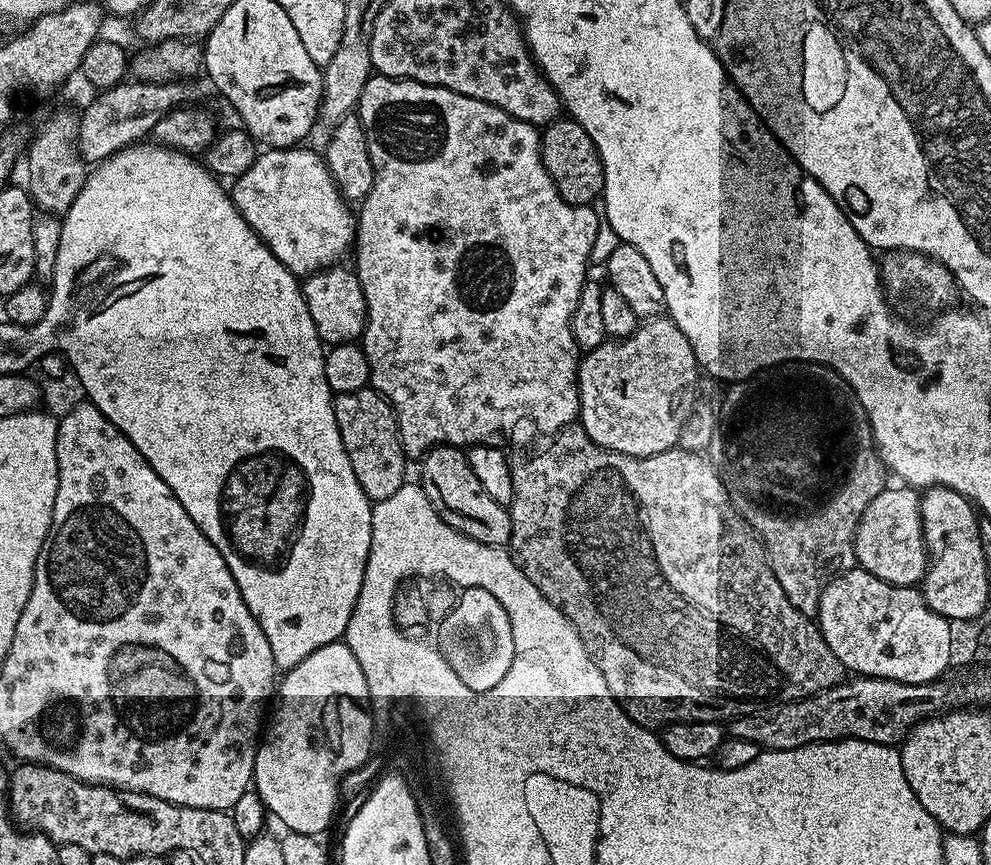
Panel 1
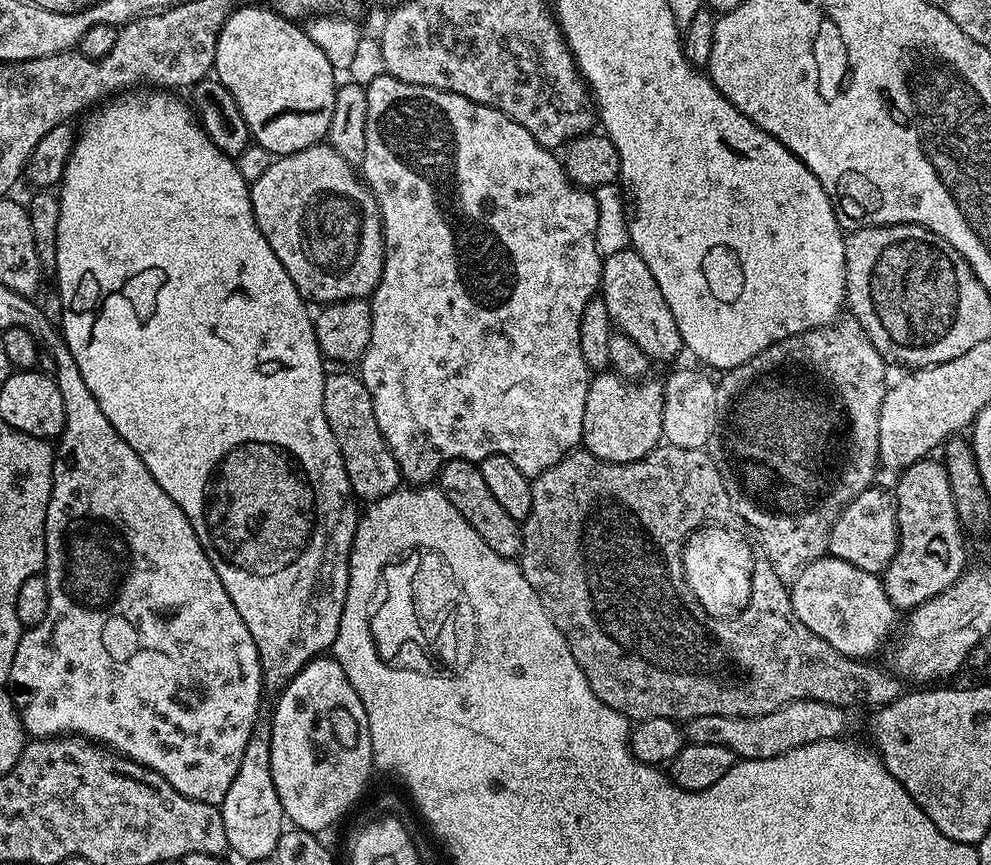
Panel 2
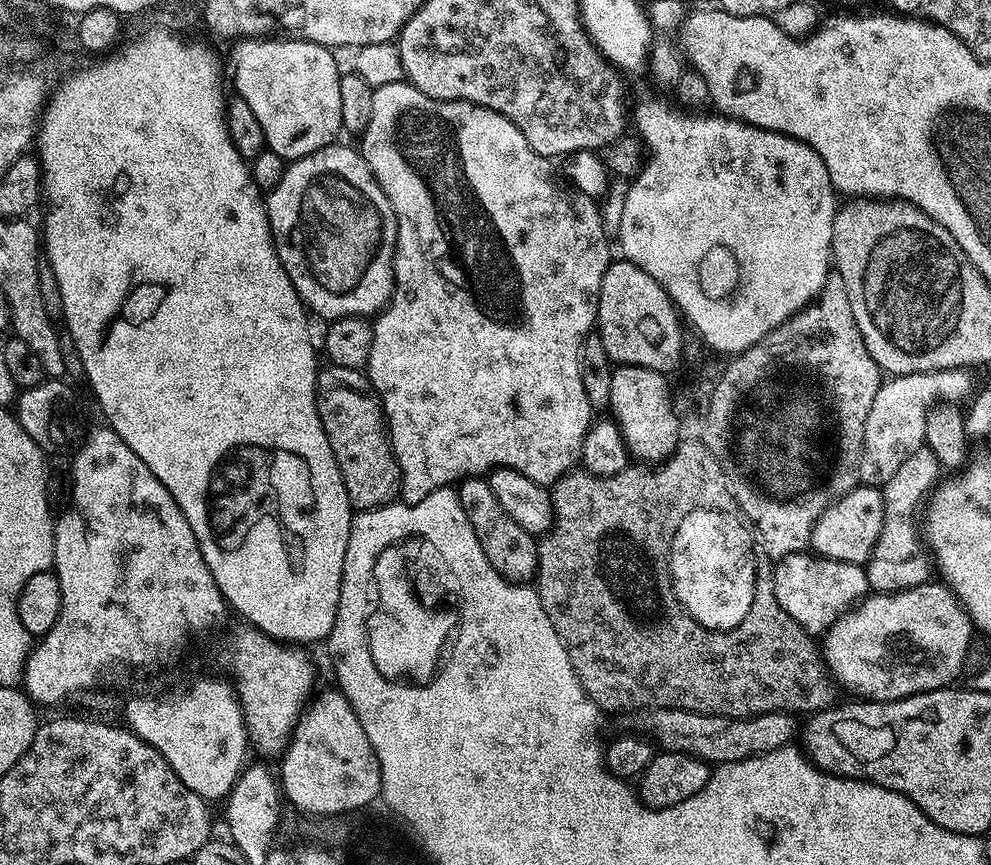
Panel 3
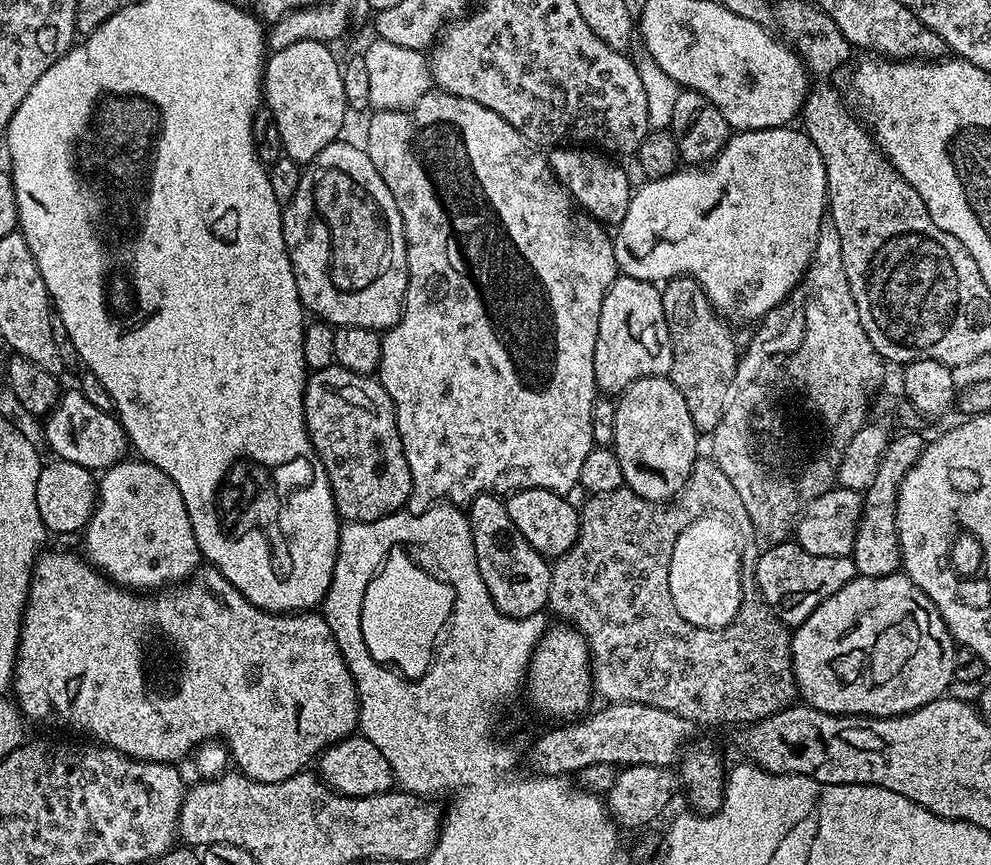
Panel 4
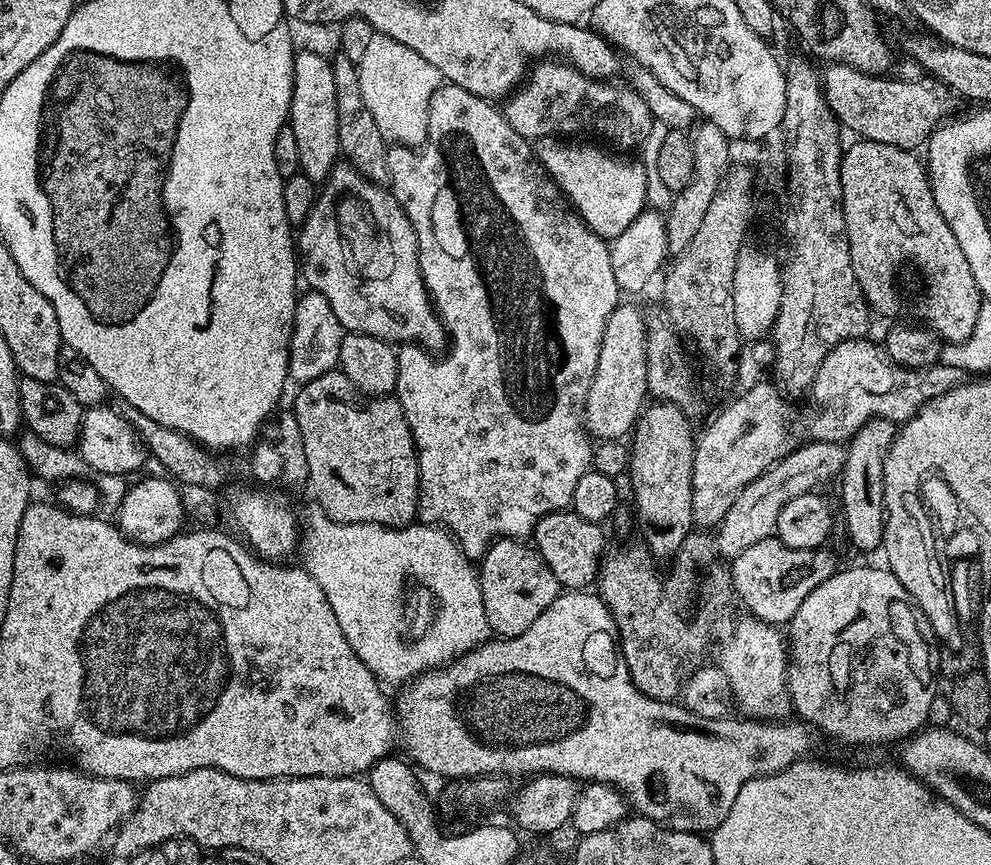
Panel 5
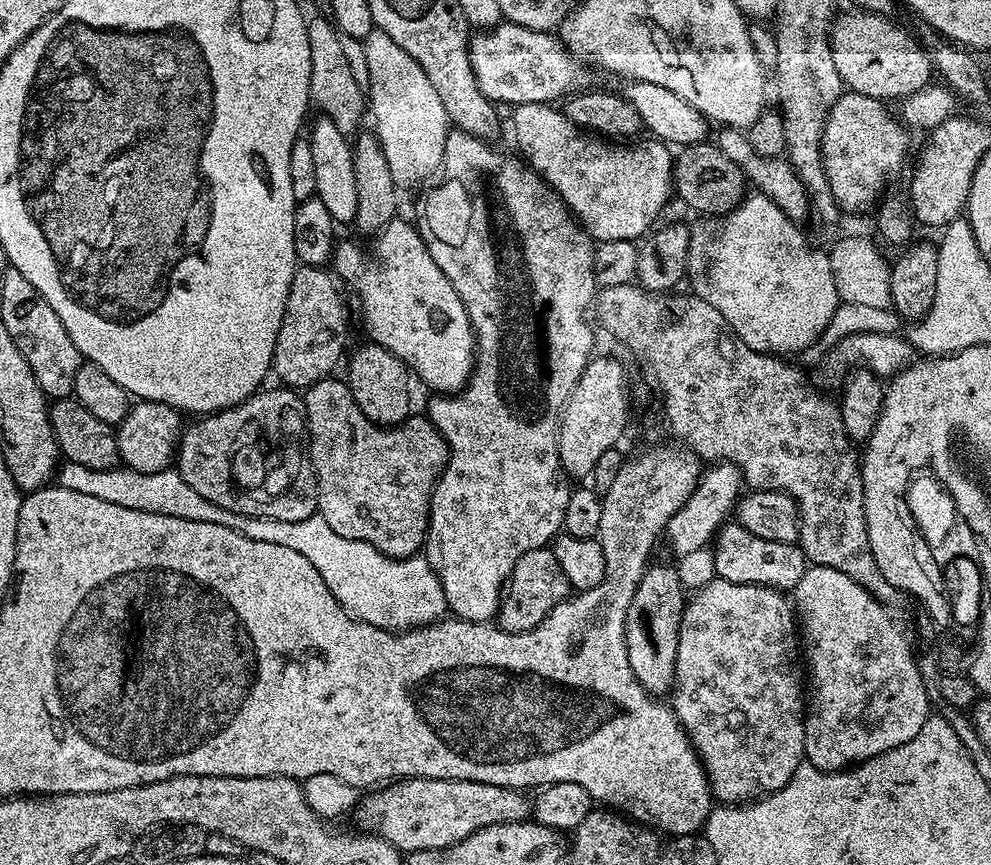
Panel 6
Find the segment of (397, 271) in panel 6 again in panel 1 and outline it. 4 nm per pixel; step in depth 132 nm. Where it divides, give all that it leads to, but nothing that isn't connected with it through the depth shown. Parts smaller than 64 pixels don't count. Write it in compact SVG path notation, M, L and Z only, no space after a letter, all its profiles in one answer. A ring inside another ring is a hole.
M308 146L290 148L268 148L257 155L254 166L246 174L237 176L230 188L232 201L246 218L246 222L256 231L258 238L298 278L307 278L321 268L339 265L344 255L349 255L356 239L357 217L350 209L349 201L340 195L336 179L330 174L324 157L319 151L311 152Z

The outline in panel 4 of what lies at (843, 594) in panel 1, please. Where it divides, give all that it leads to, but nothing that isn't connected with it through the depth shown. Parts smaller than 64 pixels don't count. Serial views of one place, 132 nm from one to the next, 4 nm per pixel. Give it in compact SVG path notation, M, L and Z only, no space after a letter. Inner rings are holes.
M776 542L770 550L757 555L754 578L764 595L764 601L776 611L780 621L789 626L806 622L806 618L830 594L842 590L846 582L858 575L851 556L826 558L802 550L795 542Z

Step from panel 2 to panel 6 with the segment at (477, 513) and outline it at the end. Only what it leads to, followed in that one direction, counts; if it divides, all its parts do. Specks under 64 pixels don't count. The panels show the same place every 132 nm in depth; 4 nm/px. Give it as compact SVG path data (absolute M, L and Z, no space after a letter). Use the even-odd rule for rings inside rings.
M551 547L530 550L518 558L514 566L512 576L504 589L504 595L500 598L500 610L498 613L498 626L510 634L522 634L528 632L538 622L542 622L570 595L570 585L566 574L562 574L562 566L558 566L558 558L554 558Z

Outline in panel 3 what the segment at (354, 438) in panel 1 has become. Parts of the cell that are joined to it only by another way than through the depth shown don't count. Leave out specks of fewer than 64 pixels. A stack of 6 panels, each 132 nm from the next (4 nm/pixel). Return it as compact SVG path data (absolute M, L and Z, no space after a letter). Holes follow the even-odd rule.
M321 367L316 374L316 405L322 418L322 426L326 430L326 438L330 438L330 450L334 450L334 458L340 467L342 482L346 486L346 494L353 509L383 508L384 505L393 503L400 496L400 467L396 455L392 453L384 410L379 399L373 395L372 383L368 381L367 375L355 368Z

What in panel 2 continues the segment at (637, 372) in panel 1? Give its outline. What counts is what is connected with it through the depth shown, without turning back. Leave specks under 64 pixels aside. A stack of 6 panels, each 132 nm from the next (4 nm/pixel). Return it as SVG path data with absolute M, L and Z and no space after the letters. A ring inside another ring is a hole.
M611 370L601 371L588 381L586 414L582 418L583 447L606 462L625 464L642 459L658 447L663 437L664 386L658 379L629 382Z

